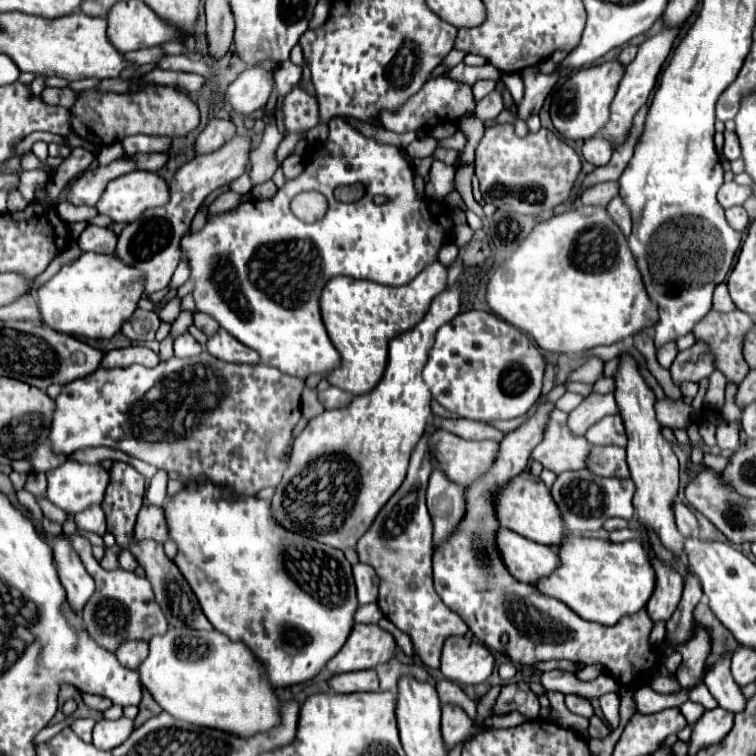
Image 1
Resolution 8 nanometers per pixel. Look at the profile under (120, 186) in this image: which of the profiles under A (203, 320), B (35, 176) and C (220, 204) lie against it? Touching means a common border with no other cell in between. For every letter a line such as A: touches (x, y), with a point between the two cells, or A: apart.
A: apart
B: apart
C: apart

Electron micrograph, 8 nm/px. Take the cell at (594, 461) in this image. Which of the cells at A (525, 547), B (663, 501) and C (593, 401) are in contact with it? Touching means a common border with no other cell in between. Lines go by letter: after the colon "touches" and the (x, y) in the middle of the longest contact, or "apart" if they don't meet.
A: apart
B: touches (626, 463)
C: apart

